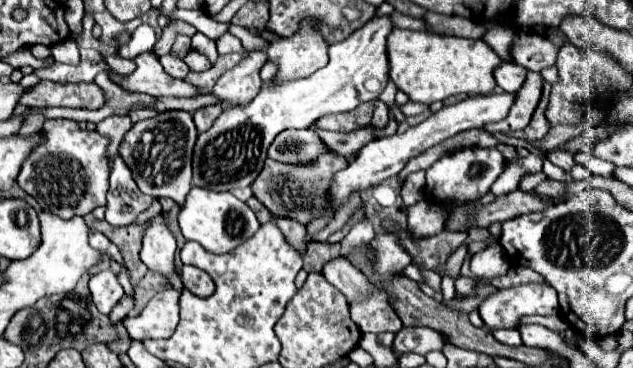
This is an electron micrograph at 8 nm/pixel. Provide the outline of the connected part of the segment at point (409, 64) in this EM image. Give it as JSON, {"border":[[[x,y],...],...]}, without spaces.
{"border":[[[393,29],[387,39],[391,81],[409,95],[411,101],[431,105],[451,95],[487,95],[495,89],[493,71],[503,59],[483,41],[467,37],[443,37],[427,31]]]}

